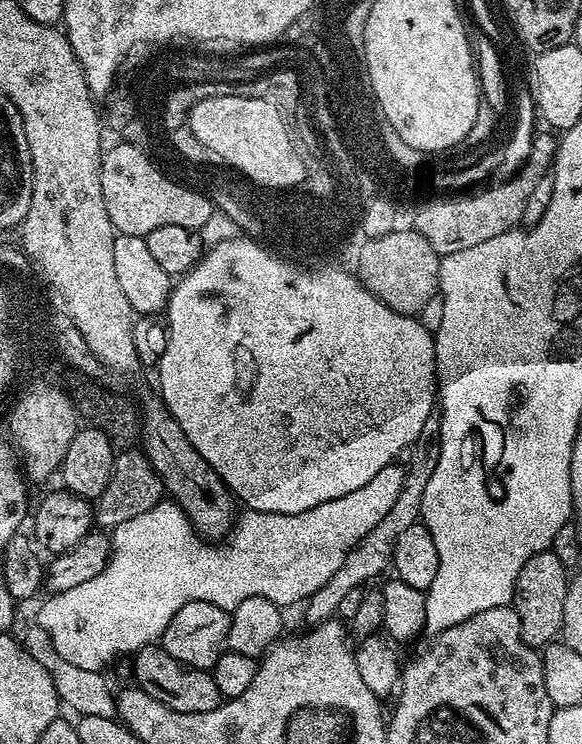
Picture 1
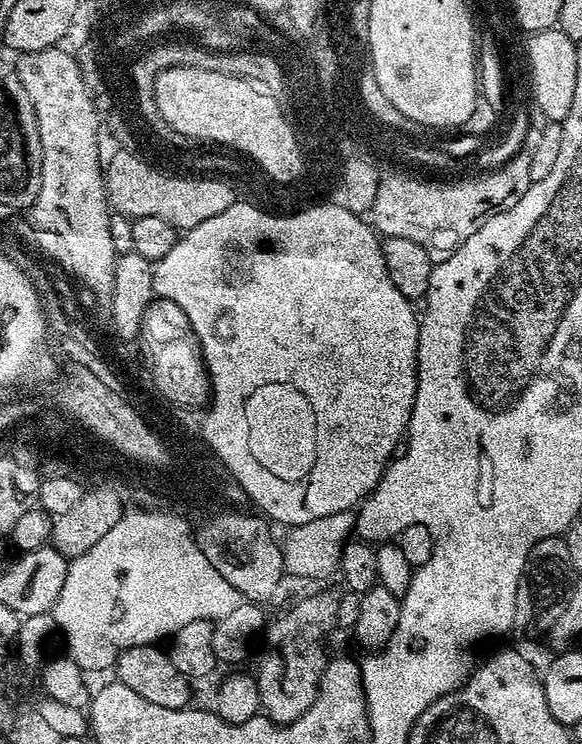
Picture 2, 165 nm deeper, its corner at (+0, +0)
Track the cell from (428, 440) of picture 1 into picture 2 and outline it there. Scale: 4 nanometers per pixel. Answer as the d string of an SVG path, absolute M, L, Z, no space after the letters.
M319 591L305 595L290 610L269 623L262 637L264 653L260 656L260 665L254 669L254 675L260 691L260 706L267 719L278 724L288 724L303 719L320 687L320 679L330 659L324 653L324 643L328 635L338 626L337 593Z

